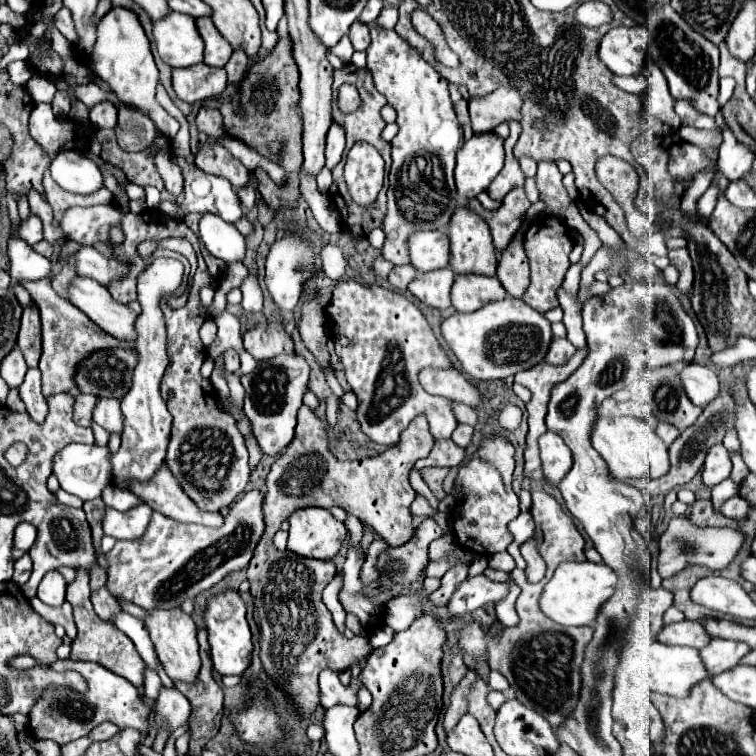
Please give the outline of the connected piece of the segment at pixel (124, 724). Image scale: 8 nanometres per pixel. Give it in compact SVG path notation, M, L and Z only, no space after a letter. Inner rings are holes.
M58 659L50 667L56 671L72 669L72 671L82 673L82 677L88 683L88 691L80 695L78 691L74 691L70 687L56 687L56 685L46 687L42 697L36 701L36 705L28 713L30 731L36 739L52 739L58 745L64 745L74 739L86 737L94 727L98 727L104 721L110 721L110 723L118 725L120 729L132 727L132 729L144 731L148 727L148 715L152 713L152 709L148 705L144 705L138 689L124 677L104 669L98 663L88 663L88 661Z

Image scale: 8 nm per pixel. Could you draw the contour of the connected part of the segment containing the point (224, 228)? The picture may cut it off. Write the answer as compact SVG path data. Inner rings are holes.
M204 213L200 219L200 239L214 257L224 259L226 263L244 257L244 237L234 229L234 225L212 213Z

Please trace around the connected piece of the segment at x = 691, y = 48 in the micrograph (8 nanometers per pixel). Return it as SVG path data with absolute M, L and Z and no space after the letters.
M658 3L646 13L646 23L650 31L650 49L648 57L662 69L666 75L670 93L674 99L686 99L692 107L708 117L716 117L720 111L718 103L718 65L720 53L718 47L708 39L700 37L668 3Z

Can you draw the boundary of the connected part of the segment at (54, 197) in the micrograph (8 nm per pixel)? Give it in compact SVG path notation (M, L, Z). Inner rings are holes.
M50 173L44 175L44 191L46 191L46 201L52 205L54 209L54 217L60 219L64 209L80 205L80 207L90 207L90 205L98 205L98 197L88 197L88 195L76 195L76 193L68 193L64 189L60 189Z

